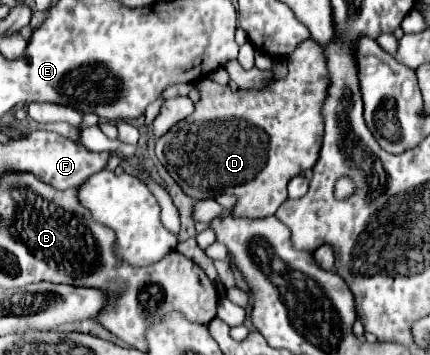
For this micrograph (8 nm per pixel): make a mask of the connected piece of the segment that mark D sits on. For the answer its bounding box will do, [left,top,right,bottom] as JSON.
[156,41,330,217]

